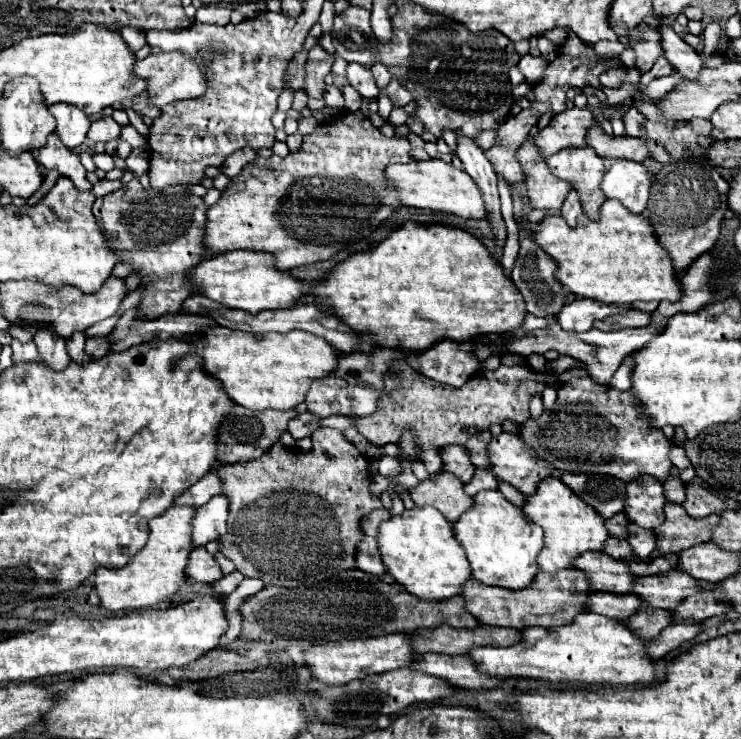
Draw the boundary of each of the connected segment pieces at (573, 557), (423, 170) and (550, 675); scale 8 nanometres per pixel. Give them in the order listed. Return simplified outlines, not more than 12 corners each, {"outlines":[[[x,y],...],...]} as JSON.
{"outlines":[[[550,476],[524,504],[544,530],[540,570],[602,550],[604,518]],[[444,160],[390,164],[402,206],[488,220],[472,176]],[[584,612],[470,650],[492,676],[650,684],[646,642]]]}

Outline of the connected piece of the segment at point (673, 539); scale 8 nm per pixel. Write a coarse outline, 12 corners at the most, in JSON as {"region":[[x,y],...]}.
{"region":[[666,504],[666,520],[654,530],[660,554],[678,554],[710,542],[720,516],[692,518]]}

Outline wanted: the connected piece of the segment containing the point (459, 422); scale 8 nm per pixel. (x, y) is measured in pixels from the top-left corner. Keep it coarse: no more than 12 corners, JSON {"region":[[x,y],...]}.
{"region":[[390,364],[378,412],[356,420],[376,446],[418,432],[434,448],[528,420],[528,404],[558,380],[528,364],[438,384]]}

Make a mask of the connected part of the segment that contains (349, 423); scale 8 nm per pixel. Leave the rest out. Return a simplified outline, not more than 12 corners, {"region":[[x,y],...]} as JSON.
{"region":[[342,416],[322,420],[322,426],[336,428],[340,432],[356,428],[354,420]]}

